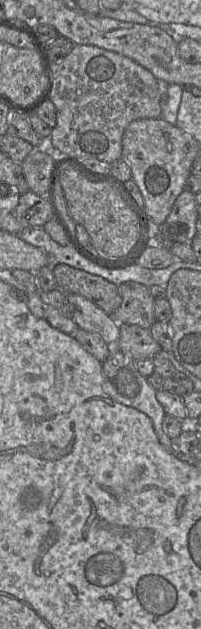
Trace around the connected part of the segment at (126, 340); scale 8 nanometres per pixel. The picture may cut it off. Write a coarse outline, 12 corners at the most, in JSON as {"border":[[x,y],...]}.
{"border":[[120,324],[117,346],[134,360],[162,351],[149,329]]}

